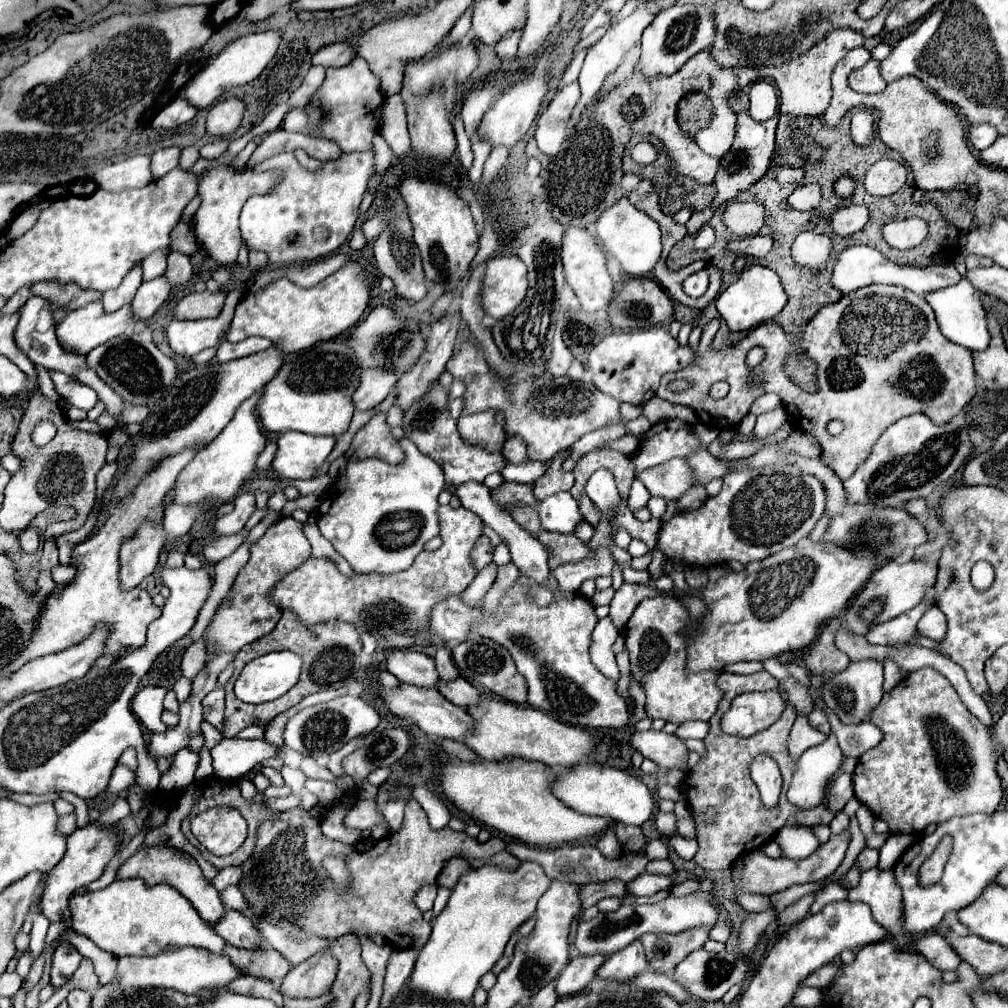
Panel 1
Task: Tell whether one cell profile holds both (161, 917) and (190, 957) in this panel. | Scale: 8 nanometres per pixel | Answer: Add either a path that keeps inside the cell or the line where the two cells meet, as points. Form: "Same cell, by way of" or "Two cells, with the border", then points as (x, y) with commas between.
Two cells, with the border (118, 959), (127, 956), (153, 957), (161, 955), (163, 952), (169, 951), (171, 948), (188, 947), (204, 948), (209, 952), (224, 955)

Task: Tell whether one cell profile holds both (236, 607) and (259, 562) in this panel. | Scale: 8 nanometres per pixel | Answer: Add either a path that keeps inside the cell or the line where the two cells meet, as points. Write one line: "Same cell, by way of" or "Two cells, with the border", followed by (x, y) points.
Same cell, by way of (240, 584)

